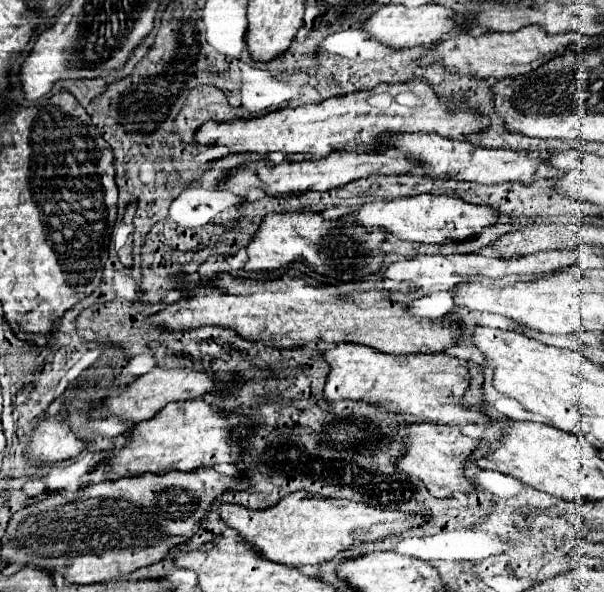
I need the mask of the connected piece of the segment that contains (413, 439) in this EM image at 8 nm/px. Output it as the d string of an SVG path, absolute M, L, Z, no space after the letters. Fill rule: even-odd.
M413 423L401 427L397 437L405 443L407 453L399 459L399 469L407 475L419 477L433 497L453 497L453 493L473 493L475 485L465 475L465 463L469 455L477 449L477 441L463 435L459 427L433 425L433 423Z

